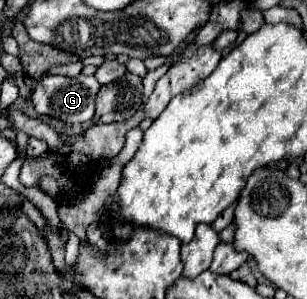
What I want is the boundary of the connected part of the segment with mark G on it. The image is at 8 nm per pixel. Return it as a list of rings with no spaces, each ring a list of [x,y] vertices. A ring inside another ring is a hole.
[[[80,73],[76,77],[44,75],[32,91],[32,105],[40,115],[50,115],[50,117],[56,117],[56,119],[68,121],[68,123],[84,123],[94,117],[98,91],[100,91],[100,83],[96,81],[96,77],[88,77],[84,73]]]

